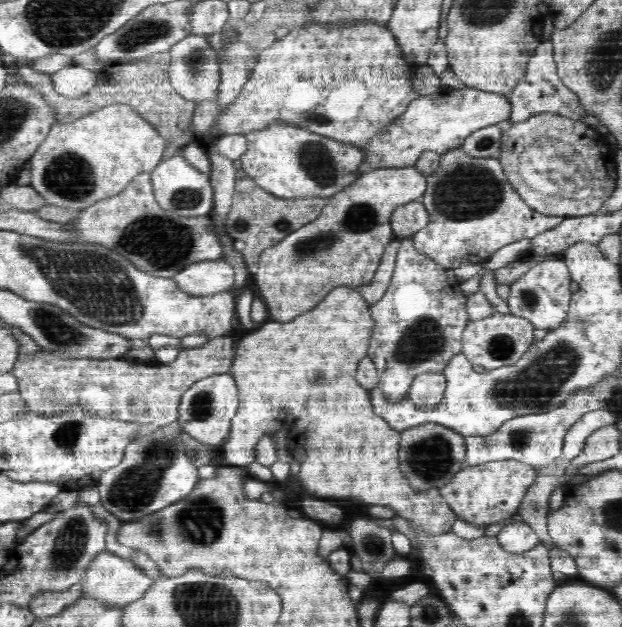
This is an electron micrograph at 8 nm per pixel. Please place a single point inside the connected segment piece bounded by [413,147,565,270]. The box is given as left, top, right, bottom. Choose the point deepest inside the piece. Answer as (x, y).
(473, 210)

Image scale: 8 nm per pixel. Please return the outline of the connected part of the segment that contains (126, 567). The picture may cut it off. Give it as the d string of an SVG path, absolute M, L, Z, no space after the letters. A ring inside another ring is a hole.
M104 550L94 556L82 574L82 578L78 581L83 588L81 598L93 599L101 604L107 604L107 606L123 608L135 600L140 600L155 580L143 574L131 560L126 560L116 553Z

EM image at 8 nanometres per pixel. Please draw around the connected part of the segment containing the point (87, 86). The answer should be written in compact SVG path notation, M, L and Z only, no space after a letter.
M70 65L51 75L55 91L68 98L78 98L96 86L98 73L79 65Z

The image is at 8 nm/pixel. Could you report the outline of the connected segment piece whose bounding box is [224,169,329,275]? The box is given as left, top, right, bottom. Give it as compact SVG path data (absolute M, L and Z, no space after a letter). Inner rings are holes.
M242 169L236 172L236 184L234 190L233 204L230 213L226 216L225 228L227 234L234 241L246 243L241 252L245 260L247 270L254 275L258 272L259 260L265 248L274 246L282 241L303 225L316 220L322 210L329 204L329 198L302 197L298 200L283 200L267 192L265 188L257 186L255 181L250 179Z

